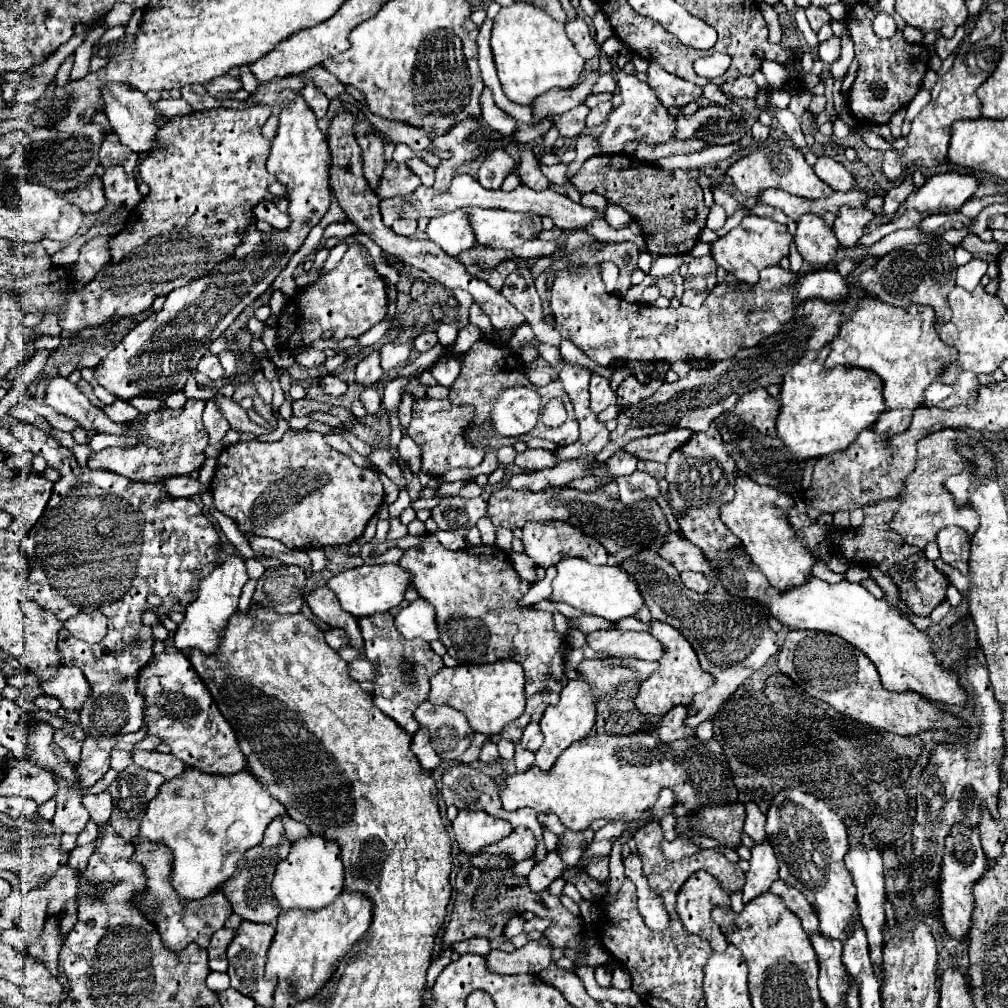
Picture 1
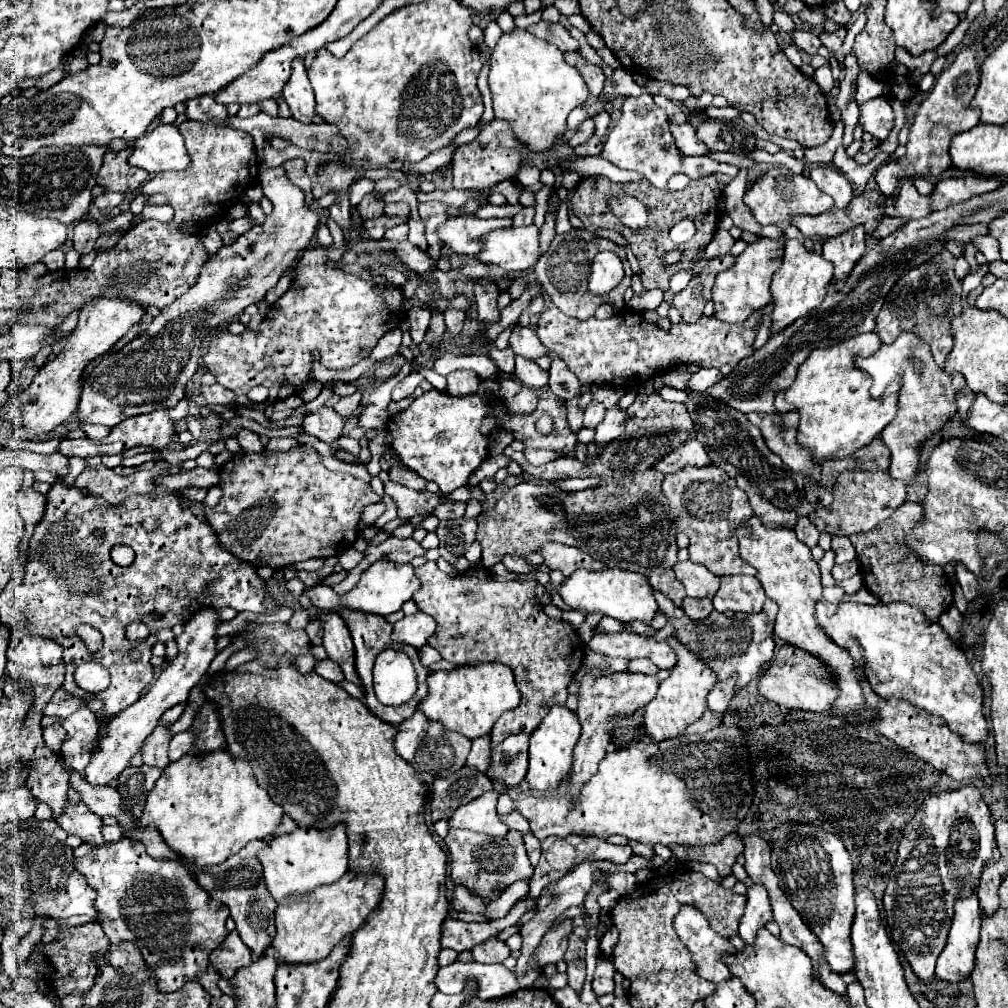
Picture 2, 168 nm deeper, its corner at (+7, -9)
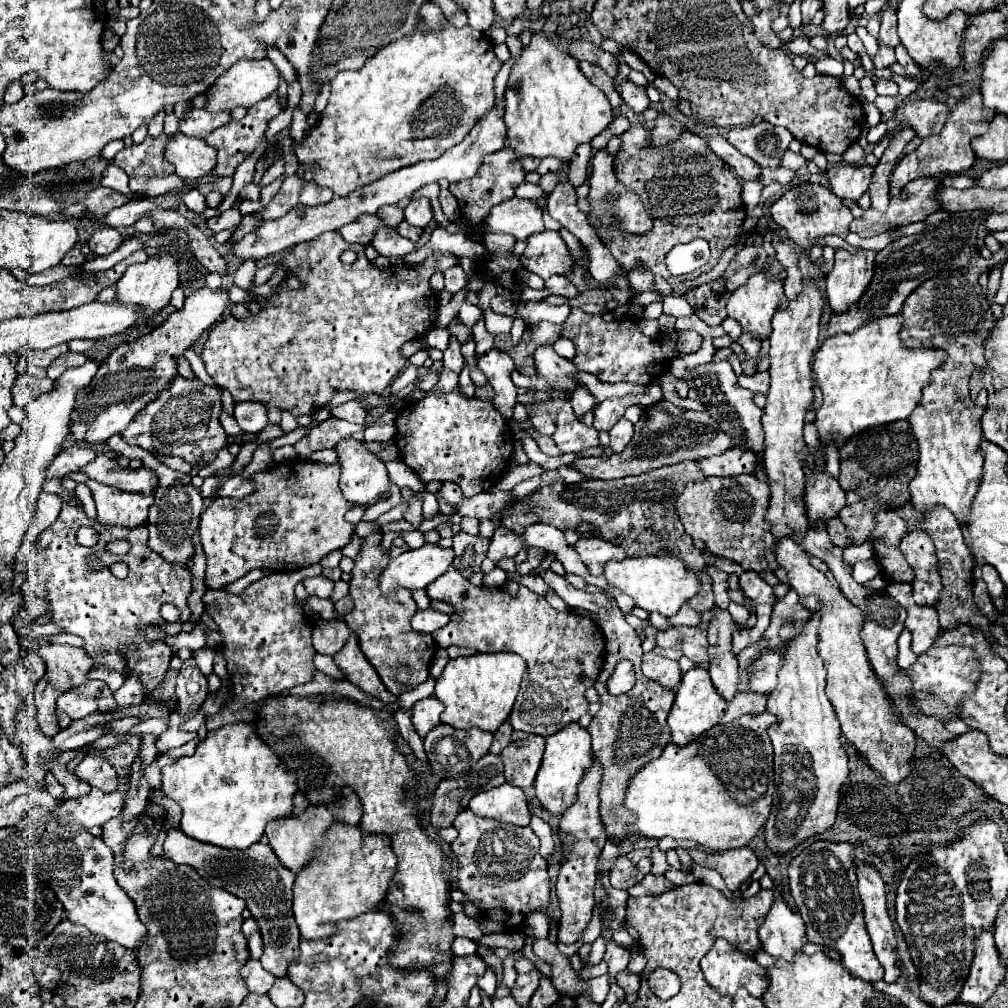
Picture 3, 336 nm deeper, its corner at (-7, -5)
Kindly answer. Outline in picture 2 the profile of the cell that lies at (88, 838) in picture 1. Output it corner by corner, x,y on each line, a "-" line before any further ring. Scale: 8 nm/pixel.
131,838
105,843
103,848
93,848
83,842
73,850
73,856
75,870
83,874
97,892
95,904
97,914
101,914
99,924
103,932
113,944
129,940
141,948
147,966
155,970
161,992
179,990
193,978
201,982
211,996
221,996
217,988
219,974
209,964
209,954
227,936
225,920
229,918
229,910
209,898
177,860
153,860
151,870
151,856
145,852
145,844

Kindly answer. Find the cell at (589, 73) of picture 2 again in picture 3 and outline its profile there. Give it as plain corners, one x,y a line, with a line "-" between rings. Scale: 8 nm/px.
579,62
579,70
585,74
585,78
587,78
591,84
595,84
595,86
607,96
607,100
611,102
613,110
617,110
617,108
623,106
623,100
621,100
619,92
613,88
613,80
605,74
605,70
601,70
599,66
589,64
589,62

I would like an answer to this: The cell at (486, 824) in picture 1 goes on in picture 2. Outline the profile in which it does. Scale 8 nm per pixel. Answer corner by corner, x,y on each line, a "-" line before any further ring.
485,792
475,802
469,802
465,806
461,806
461,810
457,810
451,816
449,826
505,838
509,828
497,816
497,810
495,810
497,796
499,796
499,792

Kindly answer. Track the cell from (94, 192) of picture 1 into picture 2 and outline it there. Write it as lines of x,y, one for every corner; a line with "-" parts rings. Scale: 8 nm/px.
85,218
85,220
75,224
75,228
73,228
73,248
81,256
85,256
85,254
89,254
93,250
97,238
99,238
99,224
97,224
97,220

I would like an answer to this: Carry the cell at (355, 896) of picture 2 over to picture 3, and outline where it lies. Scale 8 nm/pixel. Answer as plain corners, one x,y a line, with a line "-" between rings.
331,826
331,832
323,834
323,842
319,842
319,854
315,854
315,862
297,874
293,884
293,914
297,926
301,930
303,940
323,940
337,932
337,922
343,918
351,918
363,912
371,912
381,900
385,900
391,878
397,872
397,856
391,848
391,840
387,834
367,834
359,826

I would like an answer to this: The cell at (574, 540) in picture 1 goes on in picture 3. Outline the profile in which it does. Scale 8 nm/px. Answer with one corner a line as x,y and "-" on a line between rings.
593,536
593,538
579,538
579,542
575,544
575,550
579,552
581,560
585,562
585,566
589,568
589,572
593,576
603,574
603,566
609,560
623,560
627,558
627,554
623,554
623,550
619,550
619,546

